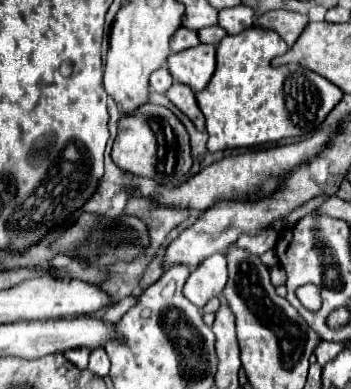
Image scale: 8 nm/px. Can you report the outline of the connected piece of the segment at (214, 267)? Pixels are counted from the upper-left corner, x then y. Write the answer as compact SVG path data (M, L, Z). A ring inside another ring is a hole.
M222 254L208 256L186 280L184 284L184 296L196 304L198 310L204 308L204 304L218 296L228 280L228 270L226 270L226 258Z

